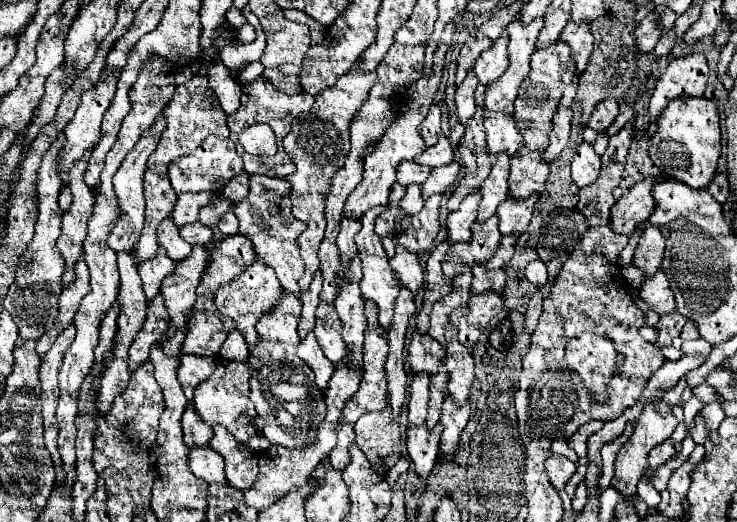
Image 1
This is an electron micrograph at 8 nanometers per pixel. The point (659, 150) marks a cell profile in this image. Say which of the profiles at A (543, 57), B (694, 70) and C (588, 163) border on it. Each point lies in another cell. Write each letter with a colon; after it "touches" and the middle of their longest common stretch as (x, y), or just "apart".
A: apart
B: touches (671, 100)
C: apart

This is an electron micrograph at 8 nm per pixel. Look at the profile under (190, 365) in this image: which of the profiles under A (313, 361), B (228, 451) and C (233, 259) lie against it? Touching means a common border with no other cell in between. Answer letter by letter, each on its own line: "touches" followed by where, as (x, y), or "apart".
A: apart
B: apart
C: apart

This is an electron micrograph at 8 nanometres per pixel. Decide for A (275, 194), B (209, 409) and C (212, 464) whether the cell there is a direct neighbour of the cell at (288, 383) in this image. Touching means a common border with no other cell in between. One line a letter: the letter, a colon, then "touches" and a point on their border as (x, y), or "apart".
A: touches (291, 293)
B: touches (251, 399)
C: apart

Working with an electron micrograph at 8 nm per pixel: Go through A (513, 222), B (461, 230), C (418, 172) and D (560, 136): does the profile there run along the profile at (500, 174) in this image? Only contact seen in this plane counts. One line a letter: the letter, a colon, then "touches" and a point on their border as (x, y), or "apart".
A: touches (500, 203)
B: touches (478, 203)
C: apart
D: apart

